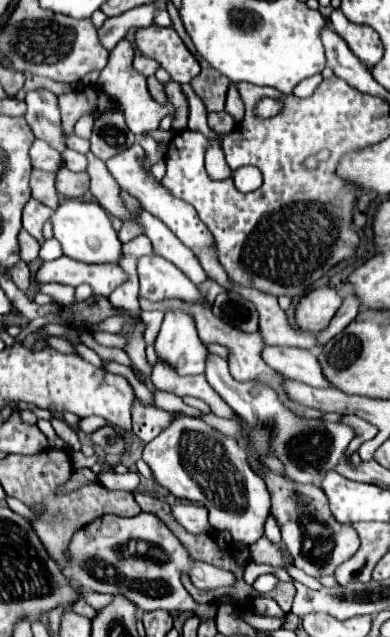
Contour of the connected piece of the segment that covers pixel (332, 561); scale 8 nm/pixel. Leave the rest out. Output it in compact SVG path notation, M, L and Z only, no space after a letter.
M272 471L264 475L264 481L268 483L268 491L272 495L272 515L280 525L282 541L298 569L314 577L332 575L338 569L338 565L348 561L358 551L360 547L358 533L350 525L340 525L332 517L326 495L322 493L320 487L292 485L290 481Z

